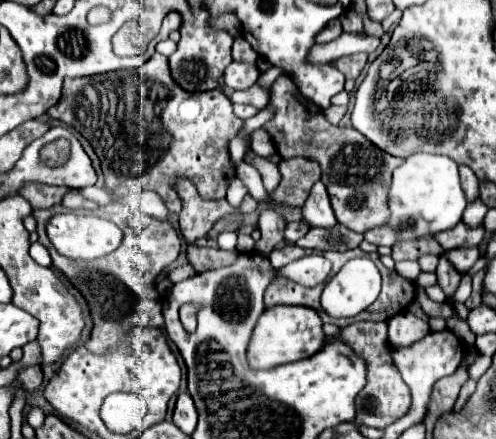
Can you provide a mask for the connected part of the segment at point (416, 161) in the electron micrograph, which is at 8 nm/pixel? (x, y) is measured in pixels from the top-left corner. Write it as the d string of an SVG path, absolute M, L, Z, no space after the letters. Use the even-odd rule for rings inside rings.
M412 154L394 170L392 186L388 194L390 220L384 226L364 232L364 240L376 246L396 244L396 236L402 240L414 240L428 234L438 234L456 226L462 220L466 208L466 196L460 186L458 164L448 156L438 154Z

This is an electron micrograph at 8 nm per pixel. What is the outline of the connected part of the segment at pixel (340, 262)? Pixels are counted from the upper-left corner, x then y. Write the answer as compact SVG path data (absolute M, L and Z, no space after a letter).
M354 248L354 250L346 250L344 252L339 251L326 251L324 254L332 255L332 270L328 278L331 278L336 274L348 260L356 258L356 256L368 256L366 252L362 252L360 248Z

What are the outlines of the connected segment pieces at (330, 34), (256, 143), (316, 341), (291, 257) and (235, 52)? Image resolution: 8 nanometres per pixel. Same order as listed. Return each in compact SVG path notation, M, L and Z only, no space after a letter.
M336 18L336 20L332 20L324 30L322 30L322 34L318 34L318 44L322 44L322 42L330 42L330 40L334 40L334 38L338 38L340 36L340 32L342 32L342 26L340 26L340 20Z
M264 128L254 130L251 138L251 148L262 157L268 157L276 151L274 142Z
M272 306L266 308L252 332L246 358L252 370L270 370L280 364L296 362L314 356L324 346L322 320L316 310L306 306Z
M288 244L288 246L284 246L284 248L272 250L272 252L268 254L268 260L270 260L270 264L272 264L274 270L280 270L280 268L284 268L286 264L290 264L290 262L302 258L302 256L308 256L308 254L310 254L308 250L302 250L302 248L294 246L294 244Z
M238 36L232 46L232 57L235 61L256 64L259 55L242 36Z

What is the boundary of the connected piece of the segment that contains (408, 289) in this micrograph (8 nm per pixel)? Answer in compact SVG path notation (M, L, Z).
M378 254L374 256L374 262L382 274L382 292L376 302L364 310L364 320L390 320L392 316L404 312L406 306L416 298L416 284L386 268Z

